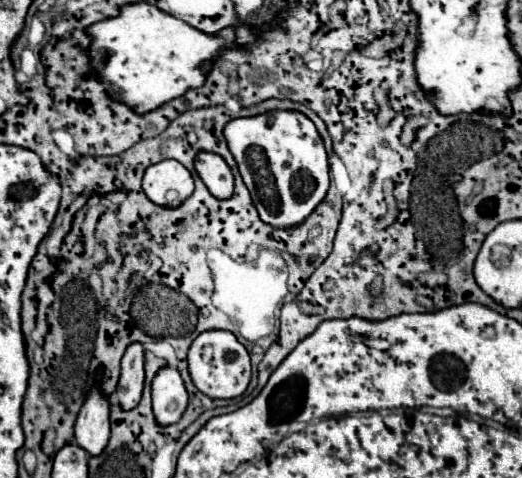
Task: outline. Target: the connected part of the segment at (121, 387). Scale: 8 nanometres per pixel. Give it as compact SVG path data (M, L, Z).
M131 344L121 360L121 376L117 384L117 402L123 410L133 410L143 394L143 346Z

